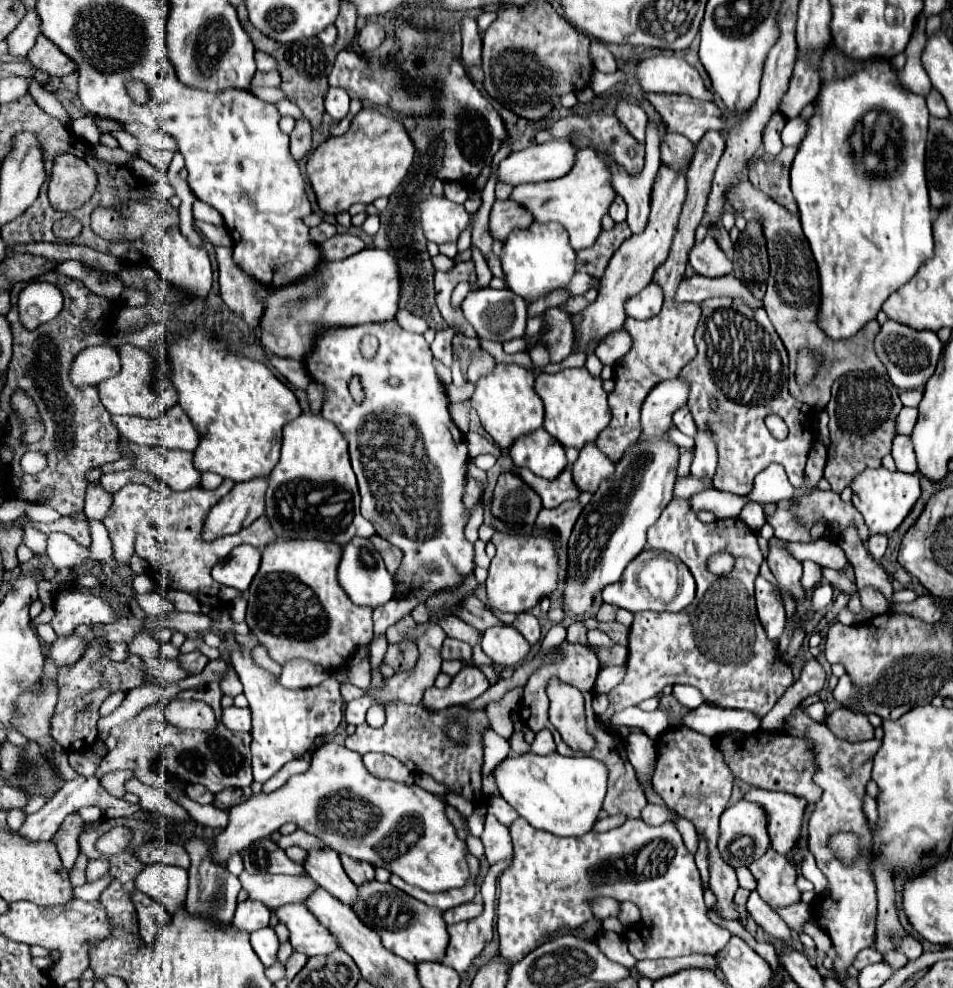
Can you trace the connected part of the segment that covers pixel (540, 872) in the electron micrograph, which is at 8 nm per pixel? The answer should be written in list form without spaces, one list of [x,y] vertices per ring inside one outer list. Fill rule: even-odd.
[[[523,817],[509,827],[513,839],[513,865],[499,877],[499,907],[497,907],[497,931],[501,937],[499,953],[515,963],[537,947],[537,941],[551,935],[559,927],[581,927],[581,907],[589,909],[589,901],[597,895],[613,897],[617,901],[631,901],[641,911],[641,921],[625,931],[629,953],[635,959],[659,959],[659,957],[683,957],[683,955],[715,955],[723,949],[731,933],[715,925],[707,915],[703,901],[703,885],[693,853],[687,851],[681,833],[675,825],[663,823],[657,827],[645,825],[641,819],[627,819],[621,827],[605,833],[589,831],[581,837],[555,837],[547,831],[533,829]]]

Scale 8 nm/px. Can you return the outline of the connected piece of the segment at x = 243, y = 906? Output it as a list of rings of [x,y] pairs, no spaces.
[[[243,901],[237,905],[235,917],[233,917],[233,927],[237,931],[245,931],[245,933],[253,933],[257,929],[263,929],[269,925],[269,917],[271,911],[259,903],[259,901]]]

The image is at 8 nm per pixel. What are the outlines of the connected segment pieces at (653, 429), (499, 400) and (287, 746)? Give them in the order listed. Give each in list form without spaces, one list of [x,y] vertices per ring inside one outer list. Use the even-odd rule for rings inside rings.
[[[683,379],[661,381],[651,389],[641,407],[643,439],[661,439],[673,425],[673,413],[687,401],[687,383]]]
[[[497,363],[491,373],[481,375],[475,383],[471,405],[479,413],[485,431],[501,449],[511,447],[519,435],[531,433],[543,425],[543,401],[533,387],[535,373],[515,363]]]
[[[237,643],[231,649],[231,665],[235,667],[241,683],[243,683],[243,693],[249,699],[249,709],[253,713],[253,729],[251,729],[251,753],[253,753],[253,777],[259,783],[265,783],[269,777],[273,777],[287,761],[301,757],[303,753],[307,753],[315,741],[315,737],[319,735],[327,735],[333,733],[341,719],[343,719],[343,699],[339,695],[339,683],[335,679],[327,679],[317,687],[307,687],[307,689],[285,689],[279,685],[277,677],[261,667],[257,667],[257,663],[251,657],[251,647]]]

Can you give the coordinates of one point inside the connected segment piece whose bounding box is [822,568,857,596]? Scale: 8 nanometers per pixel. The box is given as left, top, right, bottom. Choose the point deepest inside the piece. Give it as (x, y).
(834, 577)

